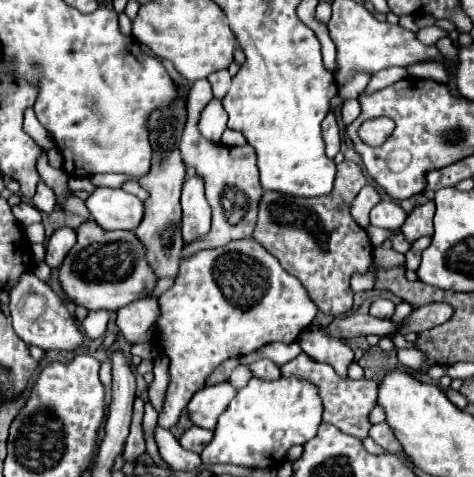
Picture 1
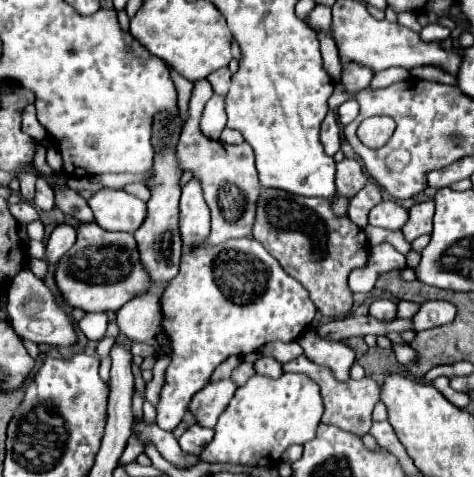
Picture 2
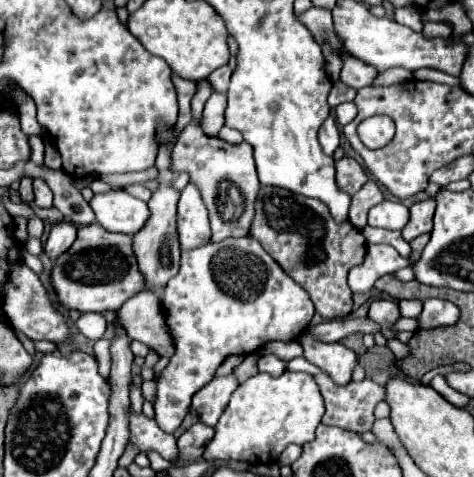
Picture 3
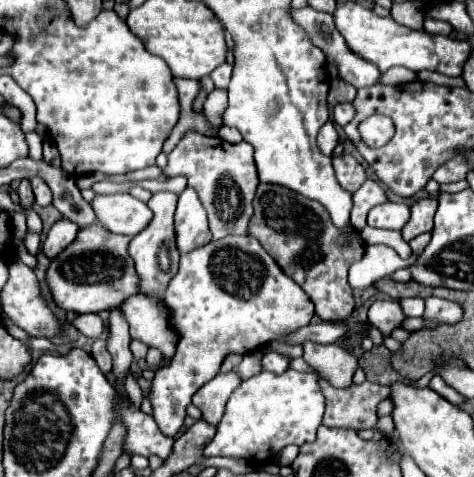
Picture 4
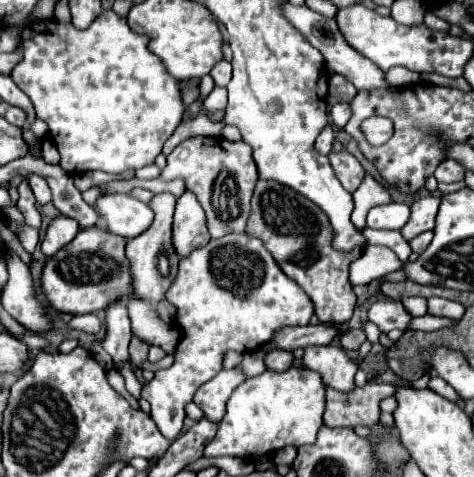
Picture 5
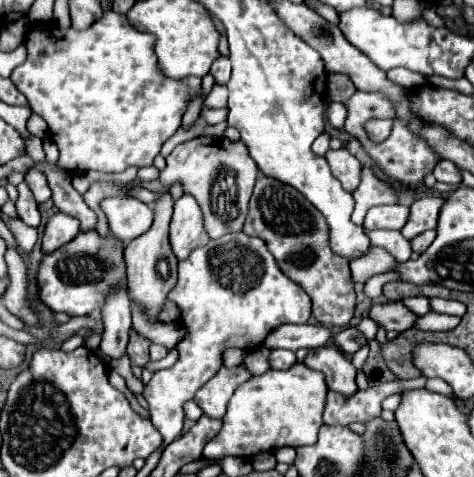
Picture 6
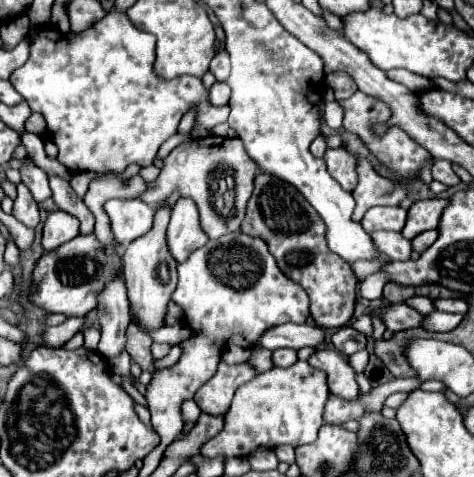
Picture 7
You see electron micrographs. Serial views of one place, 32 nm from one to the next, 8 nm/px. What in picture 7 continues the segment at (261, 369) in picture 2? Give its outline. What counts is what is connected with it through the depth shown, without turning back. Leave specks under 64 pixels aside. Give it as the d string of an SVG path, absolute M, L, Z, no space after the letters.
M274 350L272 352L272 362L278 368L288 368L292 364L296 364L296 350Z

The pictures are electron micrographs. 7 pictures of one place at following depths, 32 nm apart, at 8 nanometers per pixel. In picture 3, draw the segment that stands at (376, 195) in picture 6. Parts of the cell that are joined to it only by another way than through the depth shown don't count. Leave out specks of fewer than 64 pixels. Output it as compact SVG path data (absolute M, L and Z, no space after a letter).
M366 182L354 196L352 196L352 204L350 204L350 214L348 214L348 220L358 228L362 230L366 226L366 216L368 216L368 210L376 204L380 204L384 200L382 196L382 190L376 182Z

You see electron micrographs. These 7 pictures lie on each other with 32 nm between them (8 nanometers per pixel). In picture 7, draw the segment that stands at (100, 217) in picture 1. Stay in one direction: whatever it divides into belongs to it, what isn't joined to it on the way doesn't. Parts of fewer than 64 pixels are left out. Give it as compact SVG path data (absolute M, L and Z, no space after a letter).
M112 198L104 202L104 210L110 218L110 228L120 246L128 246L138 236L144 236L152 228L154 208L144 204L140 198L120 200Z

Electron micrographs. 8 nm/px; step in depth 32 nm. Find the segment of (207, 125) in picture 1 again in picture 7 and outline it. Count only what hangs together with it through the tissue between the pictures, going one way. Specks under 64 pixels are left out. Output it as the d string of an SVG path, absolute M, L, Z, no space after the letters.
M216 82L216 84L210 88L210 104L224 106L224 104L228 104L228 98L230 98L230 88L228 88L228 84Z

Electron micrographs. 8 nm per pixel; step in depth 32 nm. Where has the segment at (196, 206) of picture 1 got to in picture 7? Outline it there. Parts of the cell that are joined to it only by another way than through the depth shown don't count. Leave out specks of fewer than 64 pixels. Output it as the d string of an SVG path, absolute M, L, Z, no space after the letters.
M180 198L172 208L172 218L168 226L168 246L176 262L184 262L190 252L204 246L208 236L200 228L200 214L194 200Z

